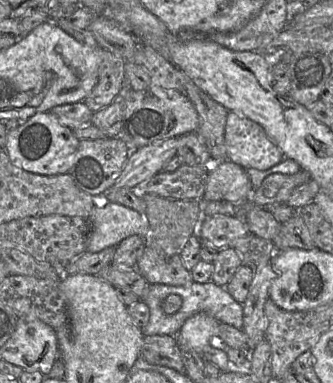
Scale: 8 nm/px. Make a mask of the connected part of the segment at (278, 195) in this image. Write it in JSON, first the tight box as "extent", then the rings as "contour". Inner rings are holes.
{"extent":[249,170,311,207],"contour":[[[301,170],[293,175],[274,173],[268,175],[257,190],[254,190],[249,203],[258,207],[285,203],[292,191],[311,179],[307,171]]]}

